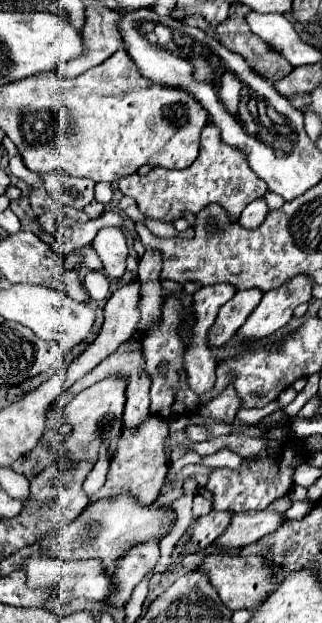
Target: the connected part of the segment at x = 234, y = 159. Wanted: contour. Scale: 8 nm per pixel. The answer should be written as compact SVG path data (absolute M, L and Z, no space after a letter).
M208 123L202 129L200 153L198 153L196 161L186 169L172 171L172 185L176 189L170 189L170 169L160 169L160 167L154 167L146 177L132 173L132 175L126 175L120 179L120 191L124 195L136 199L140 211L146 217L170 221L170 223L176 221L182 215L182 211L190 211L196 215L208 203L220 203L228 209L228 213L232 217L238 217L250 201L264 197L268 191L266 183L250 169L250 165L242 157L242 153L238 153L238 149L234 149L230 145L226 147L220 141L218 129L214 129L212 123Z

